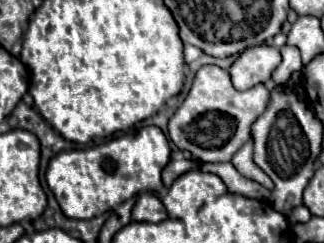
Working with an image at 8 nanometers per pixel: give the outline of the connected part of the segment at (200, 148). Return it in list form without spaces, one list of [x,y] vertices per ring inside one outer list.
[[[203,65],[191,85],[183,105],[169,119],[169,137],[181,149],[189,151],[203,163],[225,163],[251,137],[251,123],[265,111],[271,91],[265,85],[255,85],[247,91],[237,91],[231,85],[227,71],[215,65]]]

